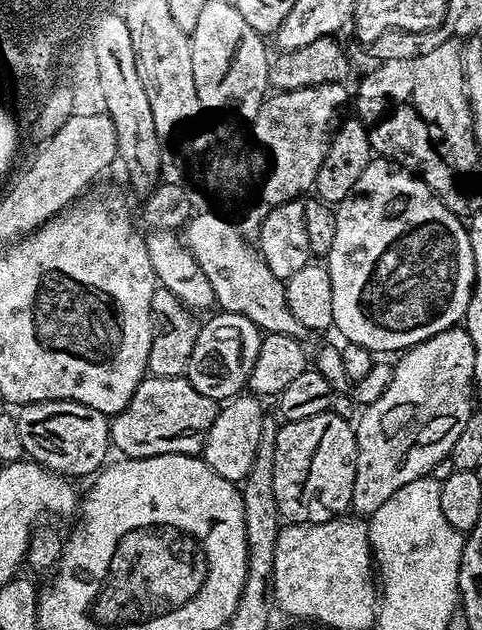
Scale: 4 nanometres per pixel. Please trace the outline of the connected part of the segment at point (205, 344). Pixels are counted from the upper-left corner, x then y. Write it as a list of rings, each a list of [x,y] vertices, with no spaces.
[[[214,311],[209,321],[204,321],[199,330],[199,338],[195,338],[195,350],[191,350],[191,358],[187,362],[185,376],[199,390],[199,394],[207,394],[207,398],[218,402],[228,402],[234,396],[242,395],[246,387],[251,369],[255,367],[255,358],[259,358],[262,331],[251,322],[251,318],[243,318],[243,314]]]

